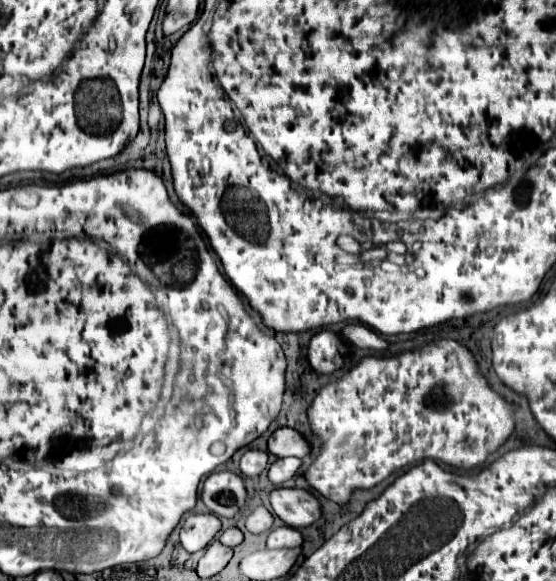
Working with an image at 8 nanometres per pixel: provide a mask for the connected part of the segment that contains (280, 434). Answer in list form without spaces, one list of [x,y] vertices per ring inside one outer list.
[[[279,427],[271,435],[267,447],[277,457],[299,457],[299,459],[303,459],[305,455],[311,453],[311,445],[307,443],[307,439],[291,427]]]

